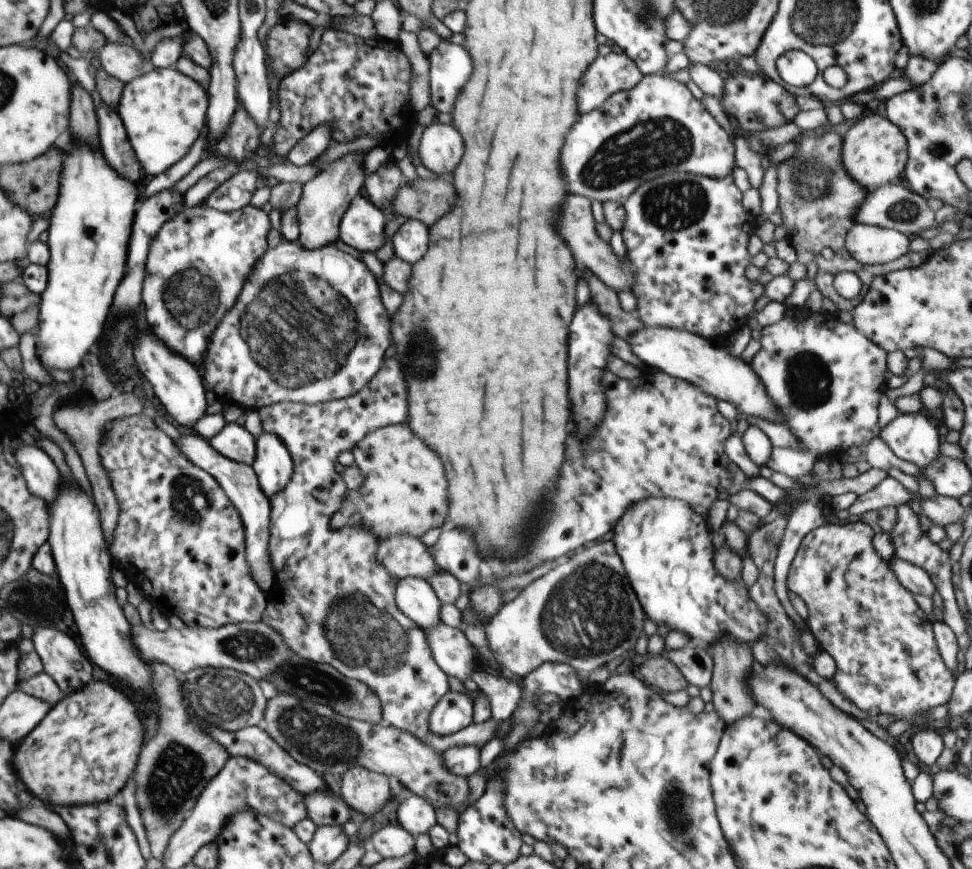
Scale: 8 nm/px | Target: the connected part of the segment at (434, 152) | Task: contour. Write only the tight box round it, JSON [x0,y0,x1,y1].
[417,120,464,177]

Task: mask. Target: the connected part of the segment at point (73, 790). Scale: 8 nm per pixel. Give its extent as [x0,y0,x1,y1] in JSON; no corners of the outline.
[12,682,144,806]

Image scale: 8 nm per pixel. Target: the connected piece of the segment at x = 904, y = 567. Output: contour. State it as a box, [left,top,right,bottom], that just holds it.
[889,555,936,598]

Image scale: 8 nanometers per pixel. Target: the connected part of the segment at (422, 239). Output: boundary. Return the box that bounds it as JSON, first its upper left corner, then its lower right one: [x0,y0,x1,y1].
[391,219,429,265]

